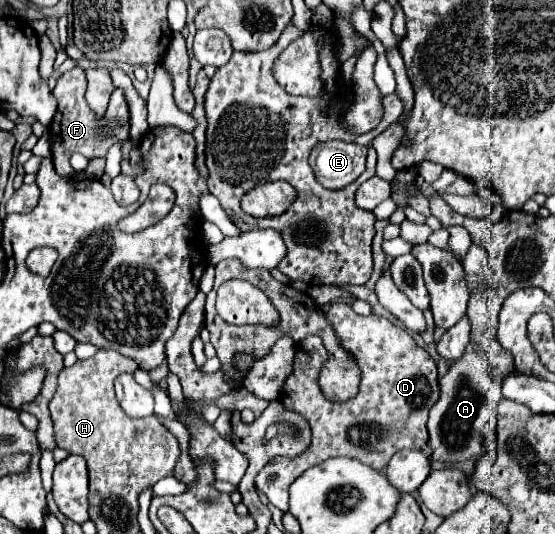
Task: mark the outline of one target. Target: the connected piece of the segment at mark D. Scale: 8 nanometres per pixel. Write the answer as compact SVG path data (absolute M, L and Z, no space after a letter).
M332 304L326 312L326 320L340 338L340 346L362 370L360 390L348 402L330 402L318 384L320 370L328 358L322 339L309 336L298 344L294 372L284 382L280 400L286 408L300 412L308 420L312 428L312 446L298 458L276 458L256 476L256 488L282 512L288 512L288 486L304 470L328 458L358 458L376 470L384 470L396 452L406 448L422 450L428 444L428 412L440 398L436 364L406 330L376 314L358 316L348 304Z

